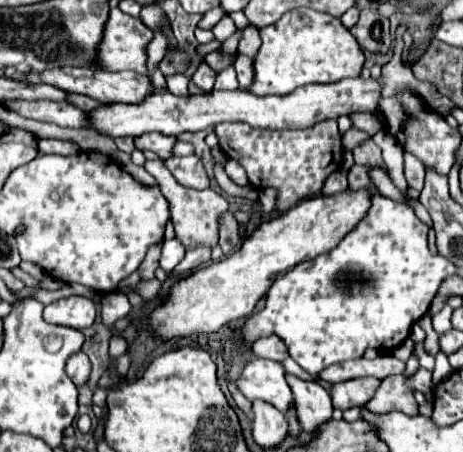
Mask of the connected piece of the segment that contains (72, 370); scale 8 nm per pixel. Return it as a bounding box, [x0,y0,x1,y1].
[66,351,90,387]

